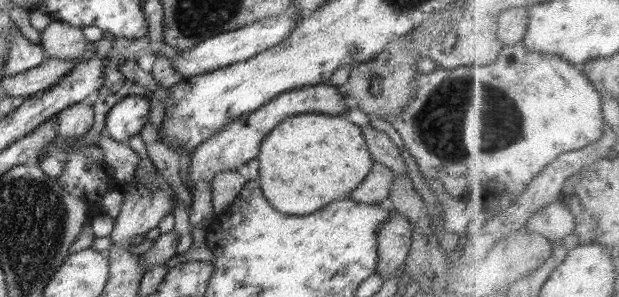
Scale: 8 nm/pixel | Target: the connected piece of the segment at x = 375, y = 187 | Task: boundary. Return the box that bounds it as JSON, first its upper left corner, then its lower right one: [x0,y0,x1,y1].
[350,162,394,204]

